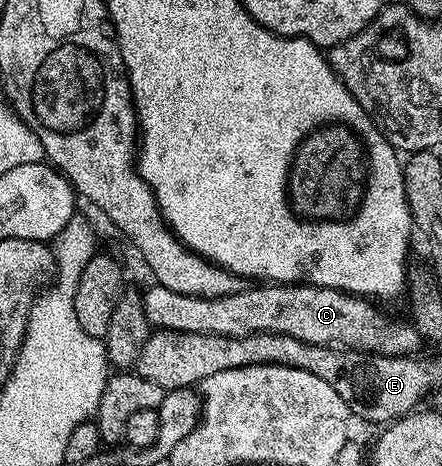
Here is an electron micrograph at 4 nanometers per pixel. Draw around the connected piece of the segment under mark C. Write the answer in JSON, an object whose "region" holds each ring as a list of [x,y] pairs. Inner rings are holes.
{"region":[[[152,284],[152,287],[149,288],[148,291],[143,291],[142,297],[144,300],[144,311],[146,312],[146,316],[148,317],[148,322],[152,328],[156,330],[172,330],[175,334],[213,334],[214,336],[222,336],[223,338],[248,338],[251,334],[281,334],[282,336],[290,336],[293,337],[294,340],[302,340],[306,344],[318,344],[319,346],[331,346],[333,348],[347,348],[349,350],[358,350],[361,352],[371,352],[376,356],[412,356],[417,353],[416,350],[422,346],[422,341],[419,336],[419,332],[415,330],[413,323],[411,321],[405,320],[405,322],[395,322],[392,318],[387,318],[386,315],[383,314],[382,311],[379,310],[379,305],[373,304],[369,299],[361,298],[355,294],[343,294],[341,290],[331,290],[330,288],[326,288],[325,286],[306,286],[303,284],[256,284],[253,290],[247,290],[247,288],[241,288],[236,291],[235,294],[227,294],[226,296],[222,296],[221,298],[199,298],[198,296],[186,296],[182,292],[170,292],[170,288],[166,288],[165,286],[159,284]]]}

